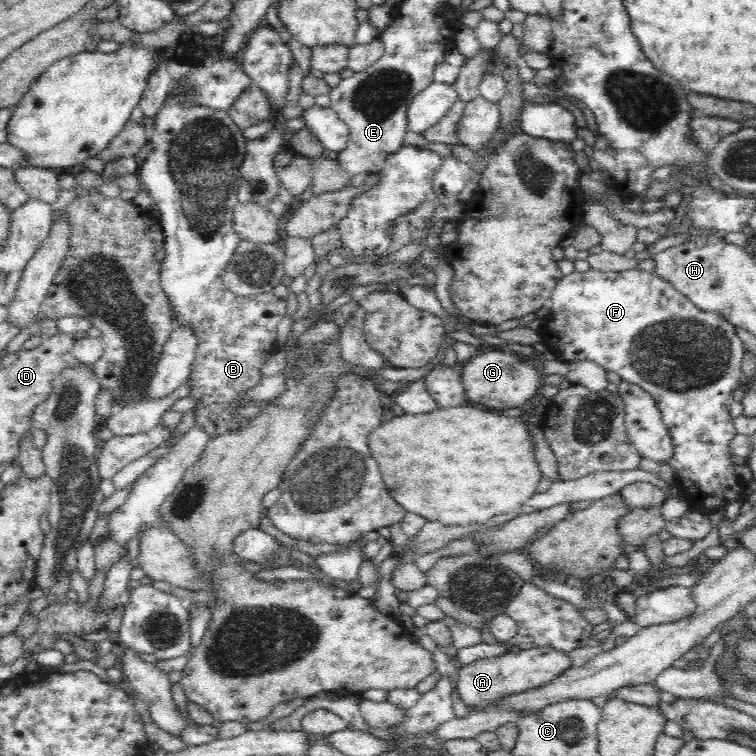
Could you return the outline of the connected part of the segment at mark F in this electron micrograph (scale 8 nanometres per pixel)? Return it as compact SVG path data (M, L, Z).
M640 268L624 270L623 272L588 270L588 272L574 272L569 276L564 275L552 291L549 308L549 316L538 329L544 347L549 348L549 351L558 353L561 360L566 363L581 360L596 361L596 364L602 366L606 372L616 372L624 381L640 385L656 400L662 415L662 422L668 429L674 445L673 455L667 460L667 463L671 466L673 472L676 473L675 485L683 494L683 500L693 510L700 508L698 511L709 514L711 511L725 508L728 504L734 504L734 502L738 502L738 500L743 498L746 488L748 488L748 482L736 476L734 468L736 468L737 461L730 450L730 442L737 435L734 418L731 415L731 405L734 401L732 394L734 394L736 388L744 385L741 364L743 363L745 346L741 338L736 335L736 326L730 324L717 312L704 312L696 308L685 294L676 290L668 281L660 278L654 271L647 272L646 270L640 270Z

